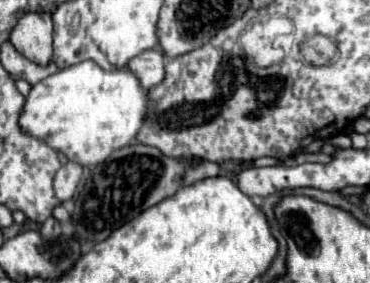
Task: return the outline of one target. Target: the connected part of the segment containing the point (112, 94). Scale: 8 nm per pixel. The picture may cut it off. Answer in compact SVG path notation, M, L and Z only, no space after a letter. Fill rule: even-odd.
M93 61L61 69L31 87L19 117L23 133L45 141L79 165L97 165L109 153L135 141L147 107L147 89L127 71L103 71Z

